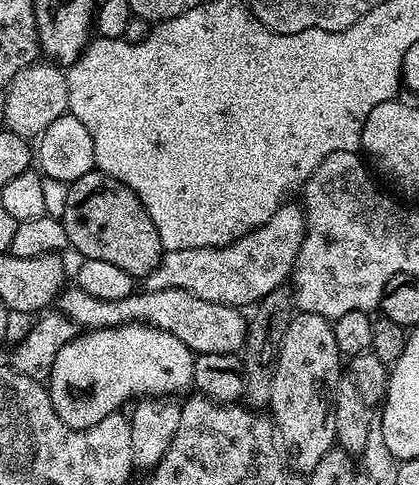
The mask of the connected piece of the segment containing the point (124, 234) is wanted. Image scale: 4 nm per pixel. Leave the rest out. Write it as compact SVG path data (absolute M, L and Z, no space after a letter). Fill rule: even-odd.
M93 169L77 180L69 182L64 195L64 215L62 222L66 229L68 247L76 250L80 257L94 261L106 261L110 265L123 269L133 277L149 275L164 256L164 246L158 237L158 229L154 229L154 221L150 221L150 213L138 201L138 197L122 181L110 177L104 171Z

